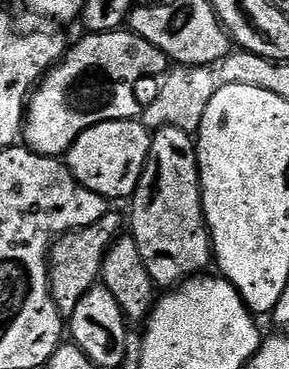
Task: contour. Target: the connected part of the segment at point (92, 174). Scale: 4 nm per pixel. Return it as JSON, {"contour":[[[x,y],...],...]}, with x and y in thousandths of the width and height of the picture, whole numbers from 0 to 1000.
{"contour":[[[478,322],[332,333],[256,379],[221,434],[256,482],[304,507],[304,518],[332,518],[332,528],[363,534],[381,550],[419,534],[450,539],[505,450],[522,369],[522,352]]]}

